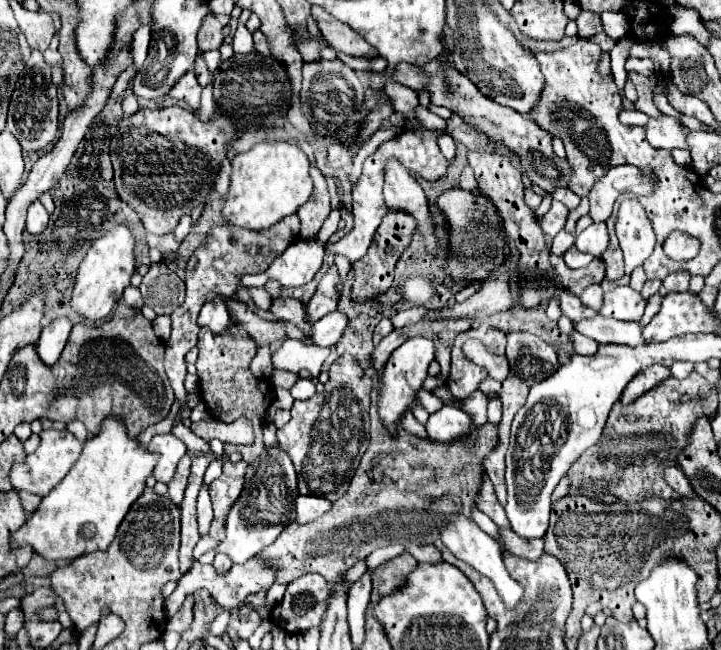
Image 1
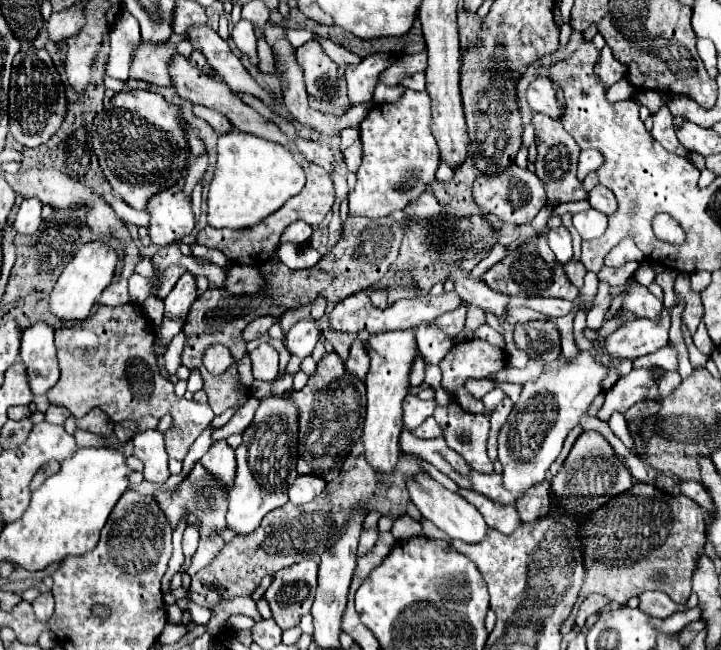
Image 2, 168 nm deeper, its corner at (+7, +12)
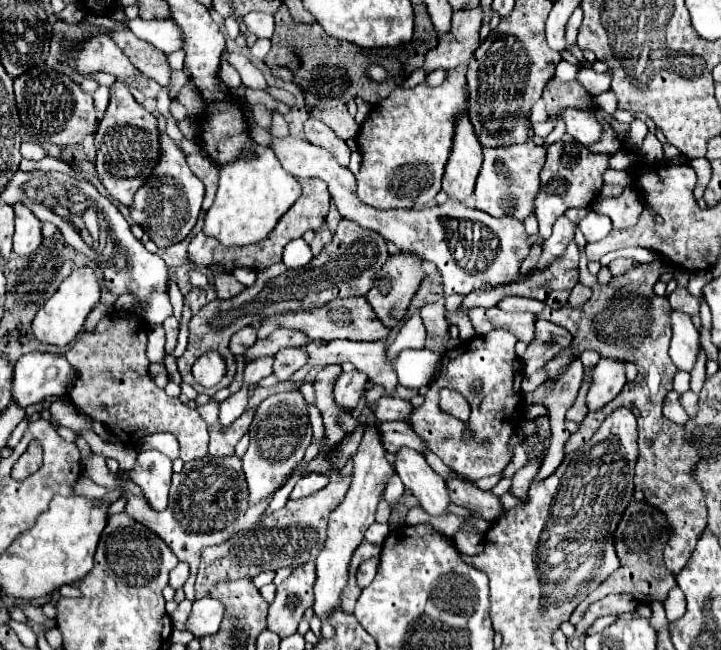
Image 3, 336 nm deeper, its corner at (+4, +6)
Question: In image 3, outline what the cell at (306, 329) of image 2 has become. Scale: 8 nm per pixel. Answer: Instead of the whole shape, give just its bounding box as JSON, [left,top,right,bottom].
[273,348,305,382]

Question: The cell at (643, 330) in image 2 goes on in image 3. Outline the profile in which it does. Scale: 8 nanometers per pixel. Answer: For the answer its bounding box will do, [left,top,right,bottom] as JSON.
[587,358,625,412]

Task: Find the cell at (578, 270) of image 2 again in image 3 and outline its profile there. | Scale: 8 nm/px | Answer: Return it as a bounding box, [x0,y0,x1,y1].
[569,284,591,308]

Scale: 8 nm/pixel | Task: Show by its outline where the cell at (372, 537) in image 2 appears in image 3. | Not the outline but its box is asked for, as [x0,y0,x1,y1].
[365,522,389,544]

